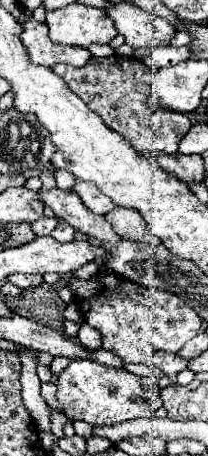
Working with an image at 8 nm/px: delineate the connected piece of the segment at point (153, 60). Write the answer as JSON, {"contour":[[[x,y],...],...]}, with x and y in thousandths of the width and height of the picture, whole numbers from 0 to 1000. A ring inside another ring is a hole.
{"contour":[[[793,101],[793,105],[745,105],[707,127],[697,136],[726,145],[726,149],[784,149],[784,145],[841,145],[851,136],[889,136],[918,127],[918,105],[909,101],[870,101],[870,105],[841,105],[841,101]]]}

